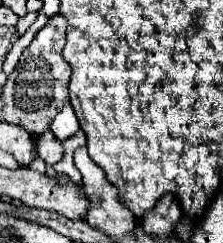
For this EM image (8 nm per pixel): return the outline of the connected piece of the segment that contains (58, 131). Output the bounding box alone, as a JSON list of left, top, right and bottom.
[49,103,79,141]

